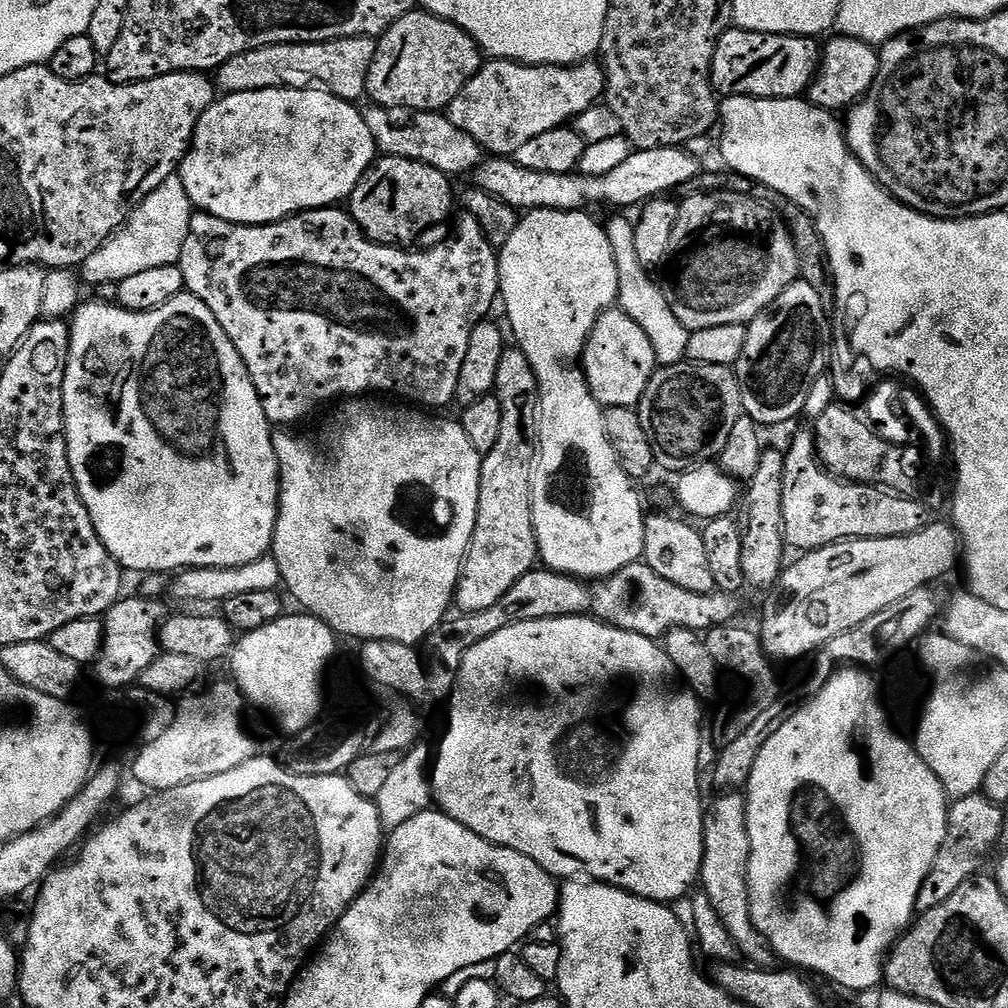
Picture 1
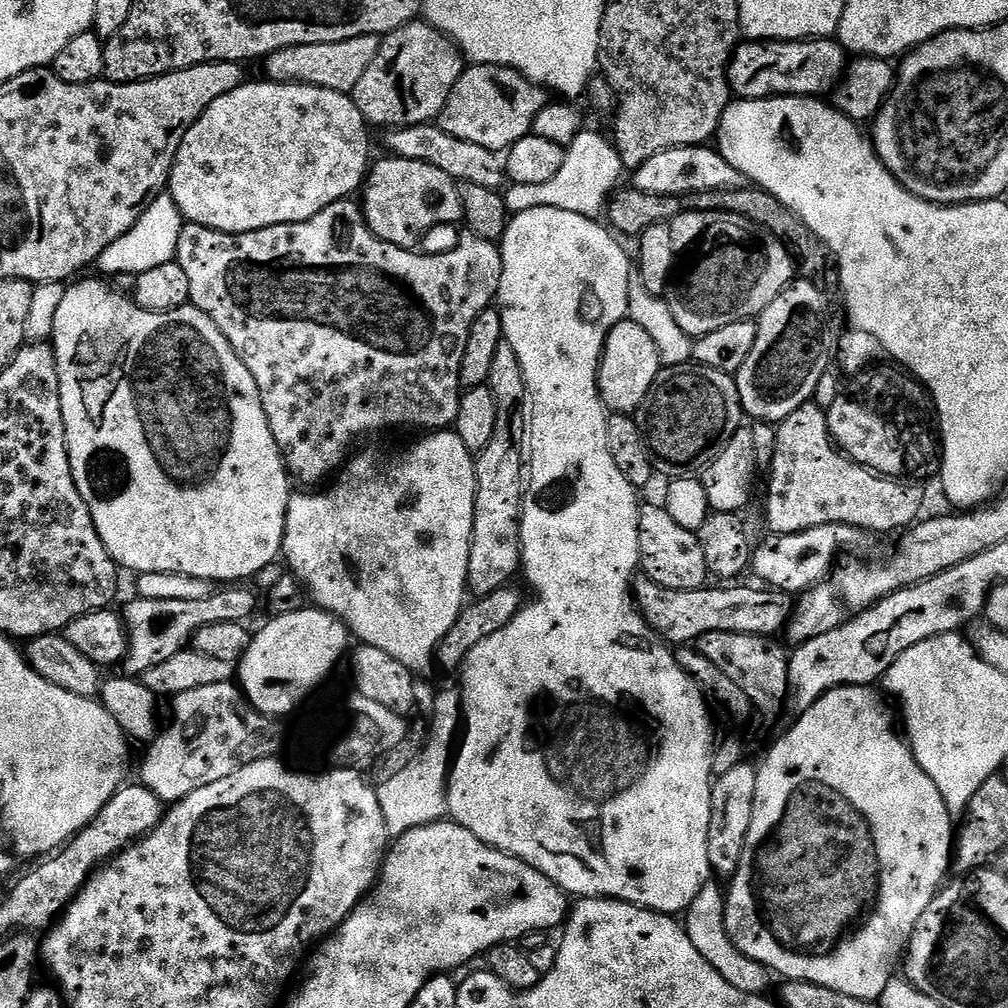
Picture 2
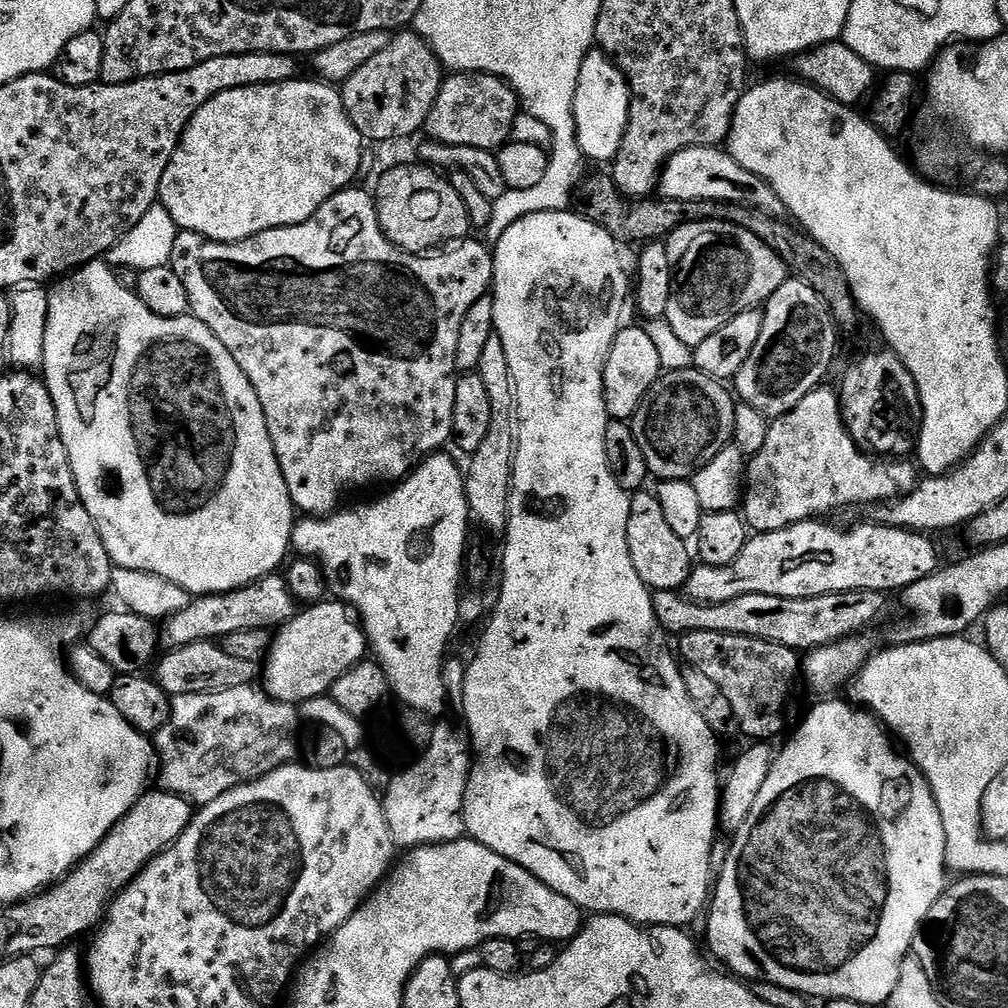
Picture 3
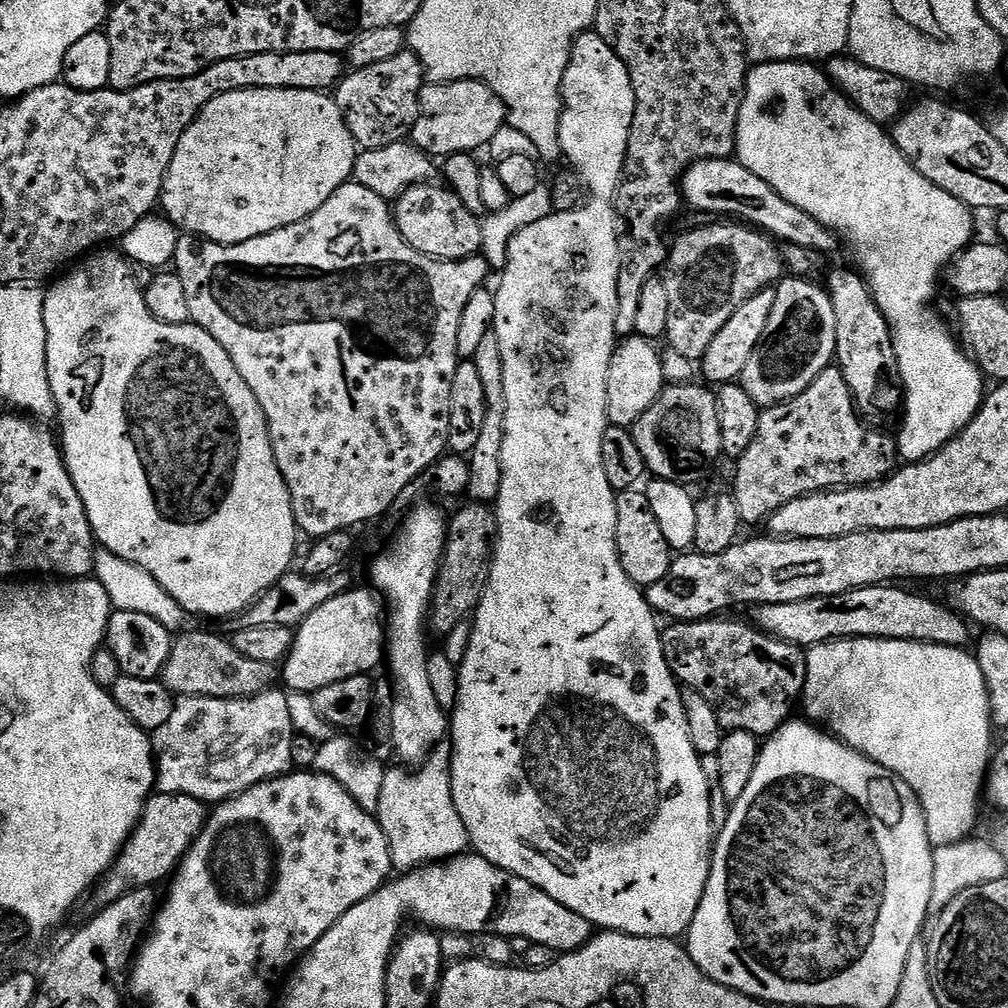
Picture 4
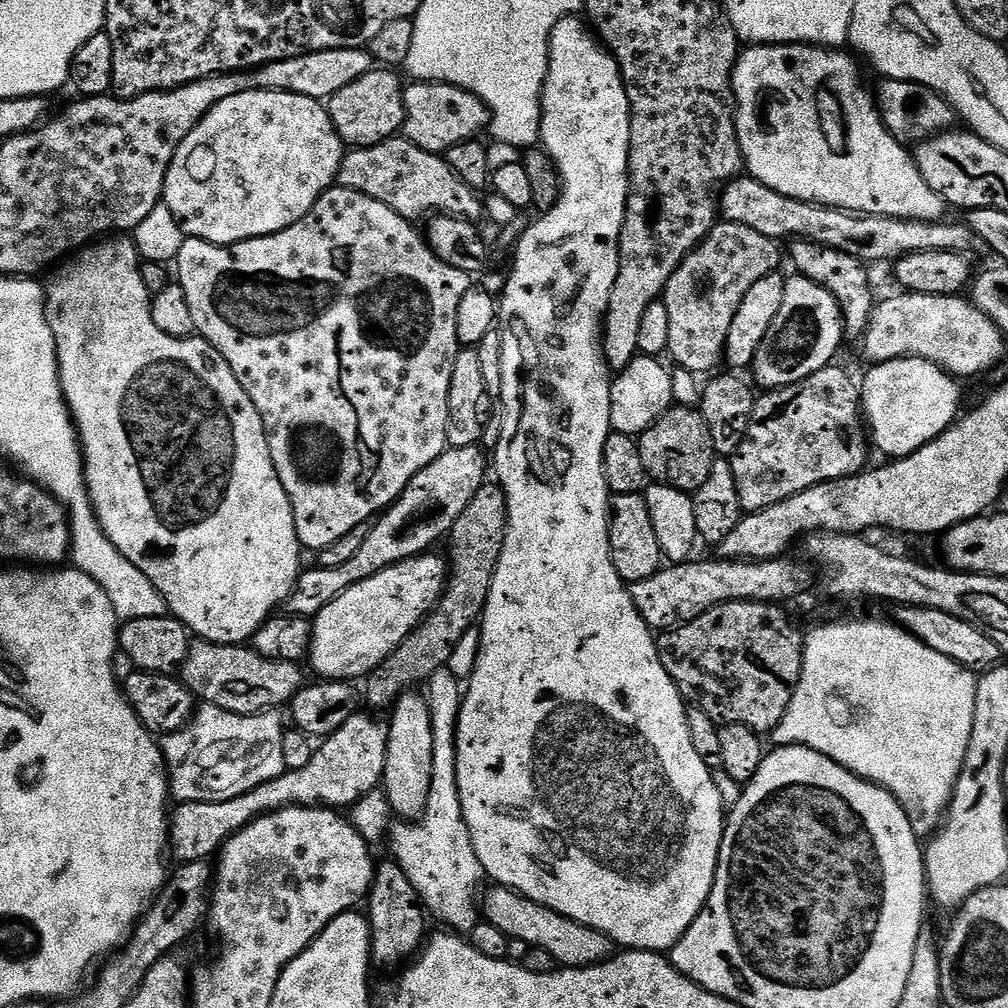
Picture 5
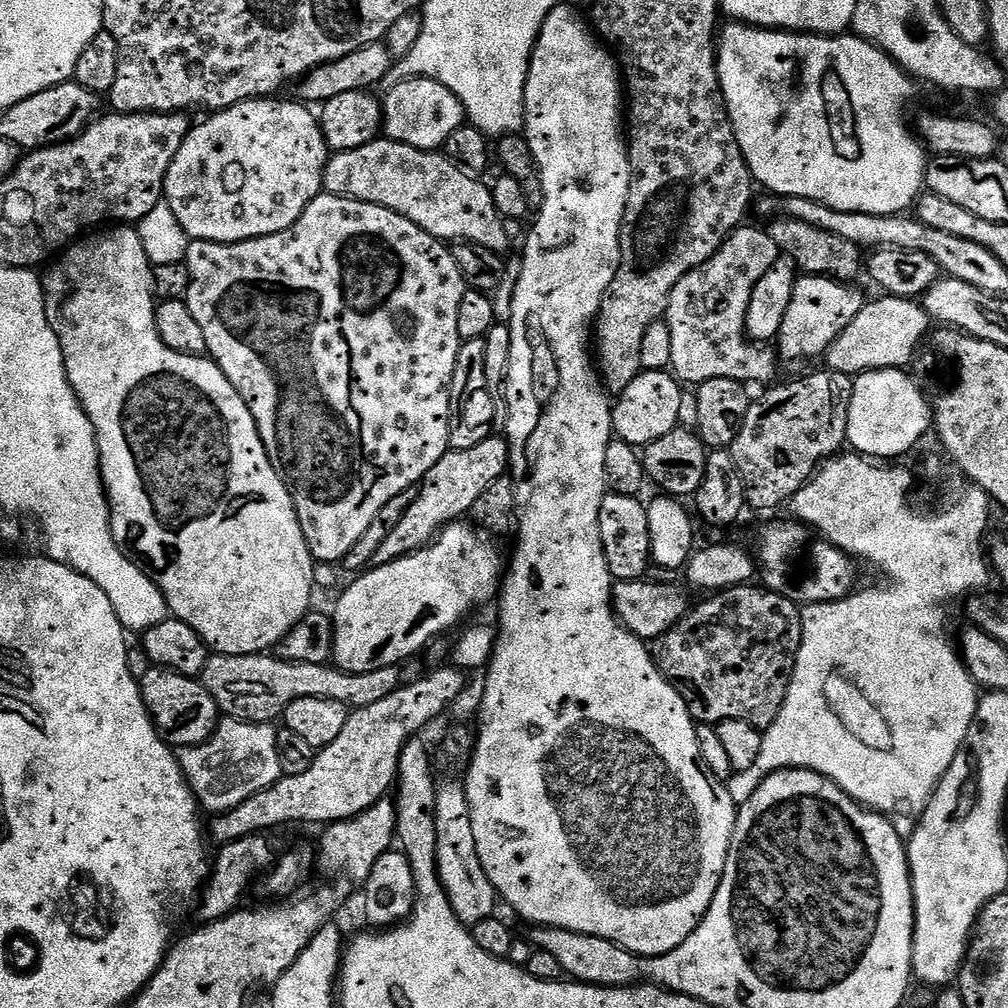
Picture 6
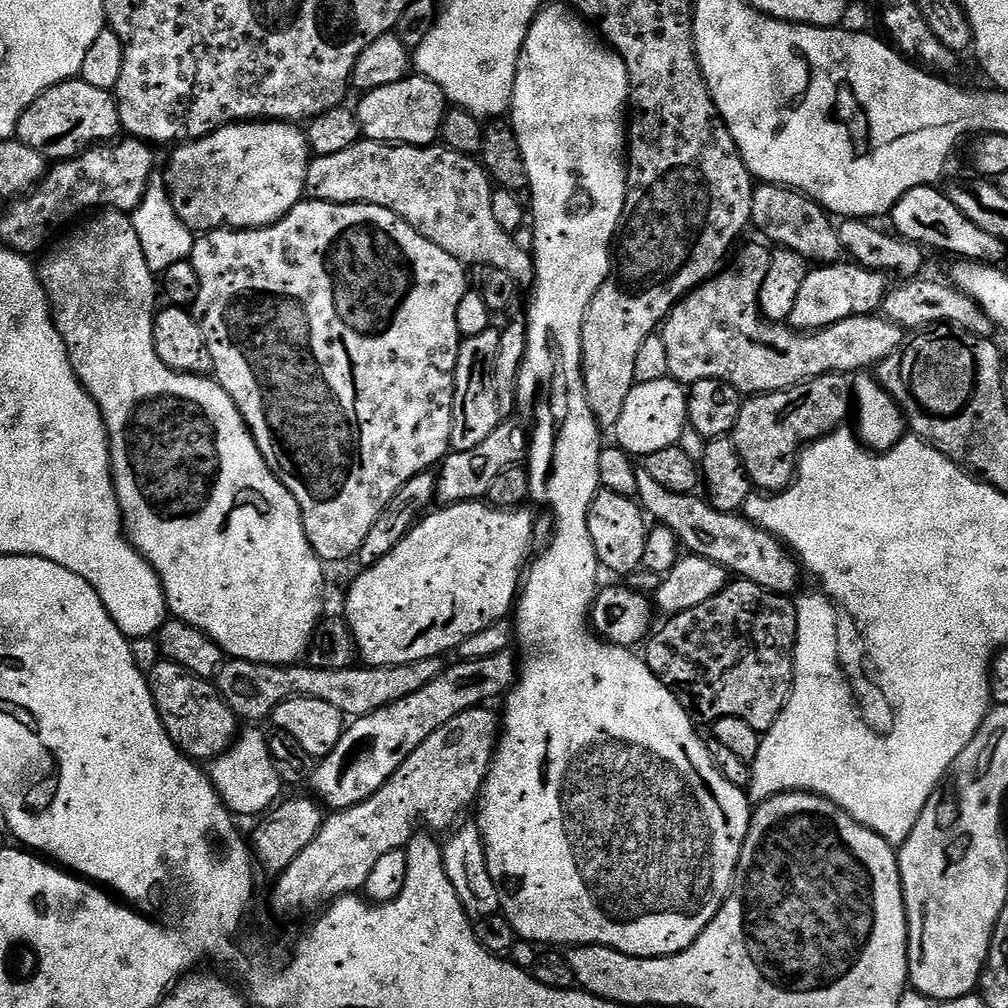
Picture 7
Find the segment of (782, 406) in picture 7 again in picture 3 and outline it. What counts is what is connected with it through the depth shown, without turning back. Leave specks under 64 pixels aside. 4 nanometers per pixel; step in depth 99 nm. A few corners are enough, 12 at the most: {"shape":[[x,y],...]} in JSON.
{"shape":[[835,387],[769,423],[753,533],[908,496],[918,468],[850,438]]}

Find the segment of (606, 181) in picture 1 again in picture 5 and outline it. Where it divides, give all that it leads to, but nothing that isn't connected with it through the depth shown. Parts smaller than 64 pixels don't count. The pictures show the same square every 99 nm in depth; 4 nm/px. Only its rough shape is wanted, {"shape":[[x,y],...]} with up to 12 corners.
{"shape":[[747,174],[718,212],[771,240],[818,242],[865,262],[987,251],[962,222],[807,204]]}

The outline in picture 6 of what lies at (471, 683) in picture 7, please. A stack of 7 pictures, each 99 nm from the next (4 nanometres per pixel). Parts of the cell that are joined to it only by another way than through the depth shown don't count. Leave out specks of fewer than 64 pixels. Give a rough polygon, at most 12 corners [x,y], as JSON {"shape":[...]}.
{"shape":[[436,666],[371,706],[297,776],[213,815],[229,844],[348,820],[389,795],[402,750],[464,692]]}

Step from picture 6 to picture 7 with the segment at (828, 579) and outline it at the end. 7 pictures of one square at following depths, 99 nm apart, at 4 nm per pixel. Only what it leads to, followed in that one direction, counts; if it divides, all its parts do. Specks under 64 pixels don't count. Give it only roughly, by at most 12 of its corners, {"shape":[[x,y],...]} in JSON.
{"shape":[[637,467],[635,499],[691,555],[786,597],[802,570],[788,546],[703,495]]}

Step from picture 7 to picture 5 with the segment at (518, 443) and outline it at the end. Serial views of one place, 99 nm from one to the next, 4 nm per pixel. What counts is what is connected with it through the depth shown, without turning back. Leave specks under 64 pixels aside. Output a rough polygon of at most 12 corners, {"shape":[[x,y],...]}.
{"shape":[[480,446],[445,448],[343,566],[305,567],[286,601],[338,594],[451,533],[489,479]]}

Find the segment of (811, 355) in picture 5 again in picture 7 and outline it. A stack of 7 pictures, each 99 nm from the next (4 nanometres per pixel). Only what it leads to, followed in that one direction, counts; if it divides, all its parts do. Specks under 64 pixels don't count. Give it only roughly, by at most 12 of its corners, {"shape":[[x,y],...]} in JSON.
{"shape":[[855,262],[813,267],[787,323],[871,316],[890,284]]}

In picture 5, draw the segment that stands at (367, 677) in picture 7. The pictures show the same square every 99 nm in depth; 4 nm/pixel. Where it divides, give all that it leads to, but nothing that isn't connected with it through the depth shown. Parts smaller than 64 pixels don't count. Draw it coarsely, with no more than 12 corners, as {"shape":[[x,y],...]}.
{"shape":[[197,639],[178,676],[197,701],[253,716],[305,687],[297,662]]}

